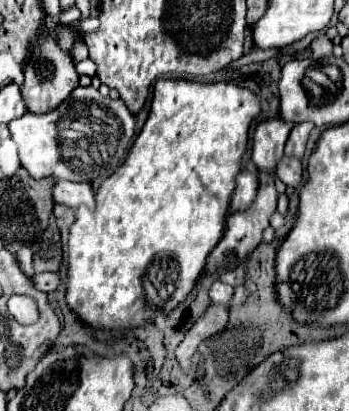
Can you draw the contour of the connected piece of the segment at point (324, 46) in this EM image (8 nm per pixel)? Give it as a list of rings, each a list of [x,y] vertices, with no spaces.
[[[318,34],[314,40],[312,40],[312,56],[314,56],[314,60],[322,60],[322,58],[326,58],[328,54],[332,54],[332,42],[330,42],[330,38],[326,36],[326,34]]]

